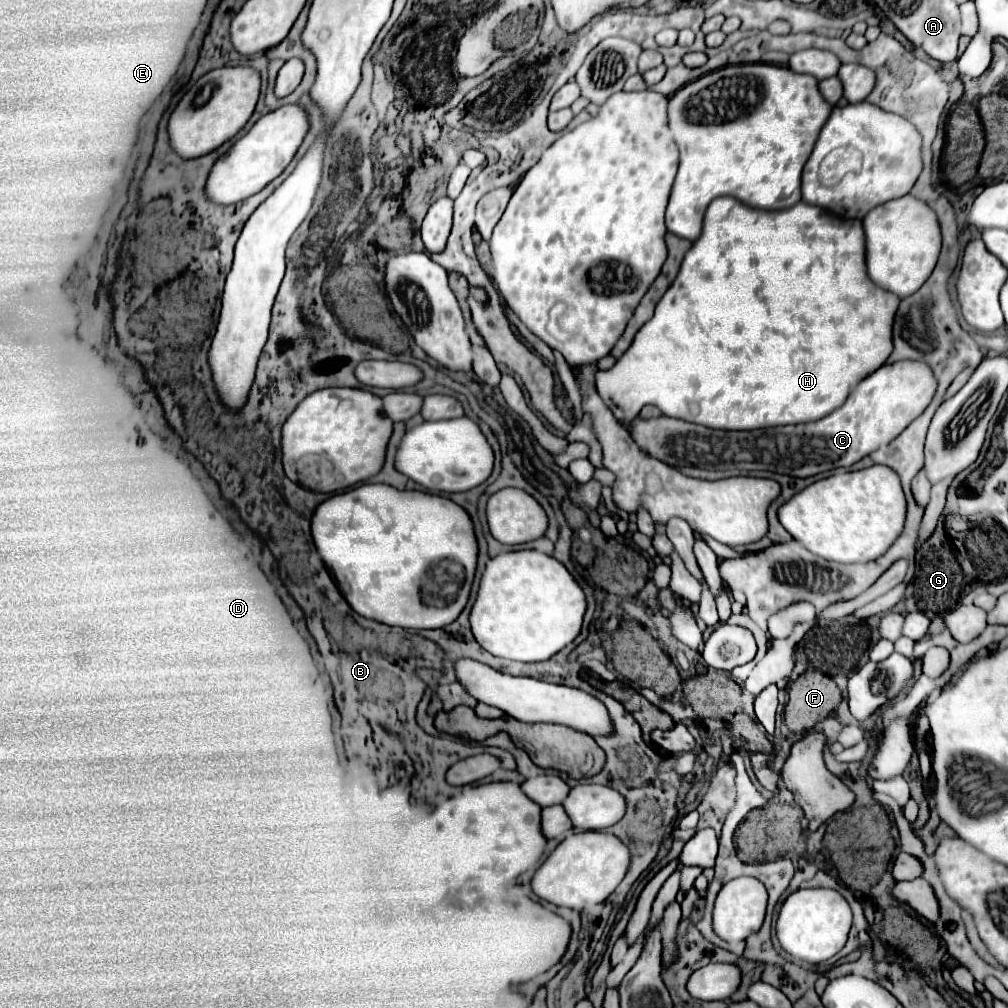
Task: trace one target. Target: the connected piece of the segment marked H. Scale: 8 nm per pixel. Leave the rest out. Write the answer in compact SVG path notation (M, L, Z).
M717 198L709 204L705 212L703 232L685 254L675 282L669 286L669 290L655 308L655 316L637 332L633 344L611 370L597 372L597 392L607 408L613 412L613 416L622 424L629 424L633 418L637 418L639 410L645 404L657 406L665 416L689 420L693 424L705 424L707 428L717 430L755 430L813 422L837 410L849 396L849 392L853 392L853 388L865 376L869 376L887 362L889 354L893 352L893 316L899 308L899 302L901 300L897 300L893 292L877 288L877 284L867 278L865 232L861 228L861 220L845 220L835 216L833 212L803 202L787 210L757 210L741 204L735 198Z

